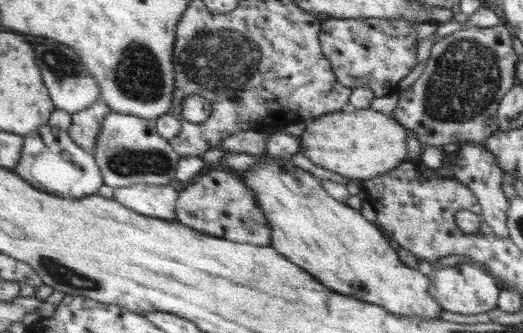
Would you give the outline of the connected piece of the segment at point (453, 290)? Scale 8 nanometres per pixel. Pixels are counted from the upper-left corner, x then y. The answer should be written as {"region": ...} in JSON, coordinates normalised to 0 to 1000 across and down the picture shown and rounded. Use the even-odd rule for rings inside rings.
{"region":[[[883,787],[828,814],[822,835],[826,844],[822,880],[847,928],[887,946],[914,946],[952,925],[960,868],[948,856],[945,829],[933,826],[918,799]]]}

